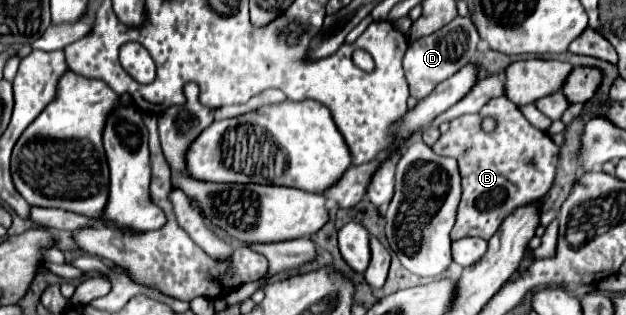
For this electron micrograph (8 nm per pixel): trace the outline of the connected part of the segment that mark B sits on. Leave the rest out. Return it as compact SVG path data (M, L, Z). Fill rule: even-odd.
M506 96L492 98L478 114L454 118L448 132L436 140L432 150L438 156L456 158L462 174L462 198L456 210L456 224L450 232L452 242L466 236L488 240L512 210L540 200L552 188L560 158L560 148L552 138L534 128ZM484 116L492 116L496 120L496 130L492 134L486 134L480 128Z

